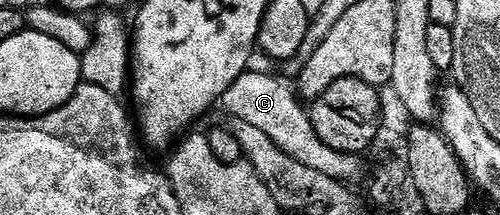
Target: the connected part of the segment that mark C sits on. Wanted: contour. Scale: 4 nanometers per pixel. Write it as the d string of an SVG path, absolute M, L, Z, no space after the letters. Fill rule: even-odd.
M247 70L222 96L220 102L228 110L227 113L259 127L286 154L291 155L304 166L343 182L356 179L362 172L362 158L355 153L332 150L316 133L309 111L297 93L276 77L254 71Z

